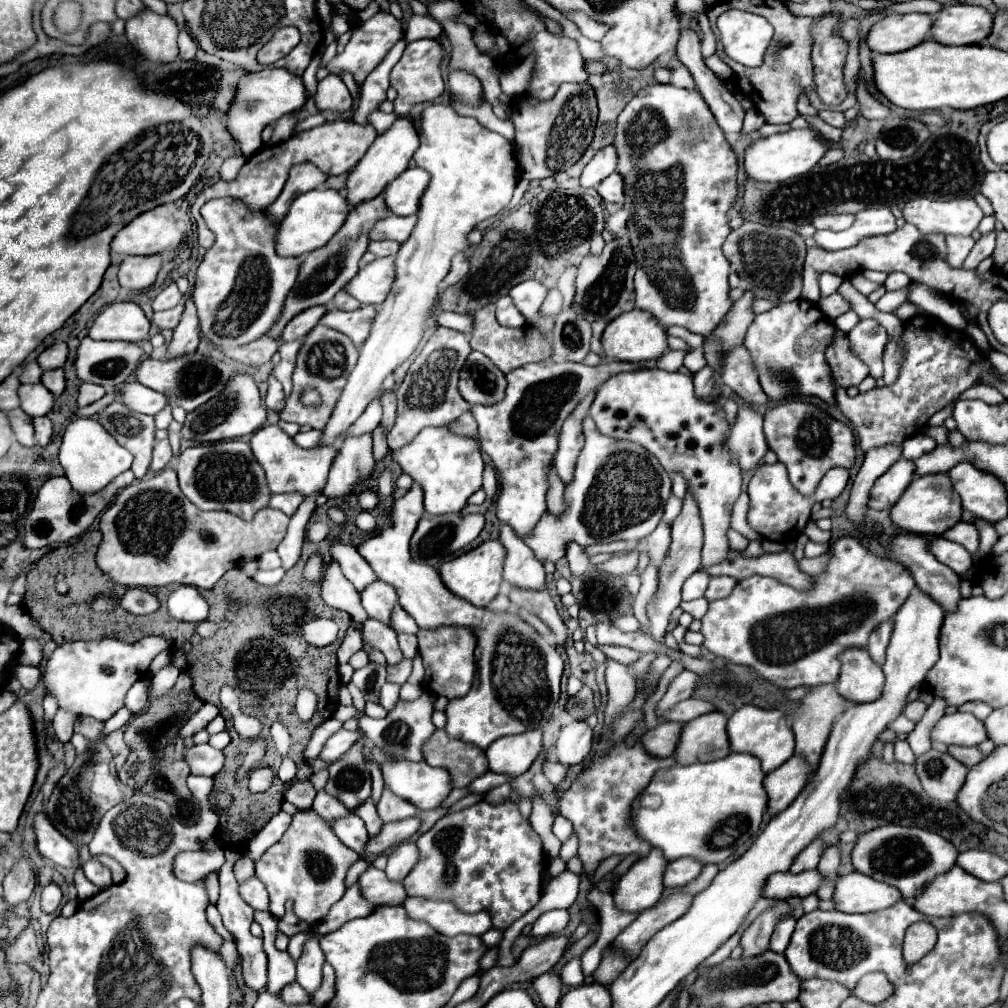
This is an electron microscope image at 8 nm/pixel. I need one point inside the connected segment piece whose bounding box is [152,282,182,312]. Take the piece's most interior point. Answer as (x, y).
(169, 297)

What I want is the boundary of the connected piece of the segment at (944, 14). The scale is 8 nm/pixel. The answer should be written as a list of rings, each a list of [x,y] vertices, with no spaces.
[[[952,4],[934,14],[930,38],[946,46],[980,44],[990,32],[990,14],[980,6]]]

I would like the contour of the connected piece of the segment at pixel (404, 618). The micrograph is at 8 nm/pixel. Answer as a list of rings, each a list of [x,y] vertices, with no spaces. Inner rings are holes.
[[[394,606],[392,616],[390,616],[390,626],[392,626],[394,632],[408,632],[408,634],[416,634],[418,632],[418,624],[400,606]]]

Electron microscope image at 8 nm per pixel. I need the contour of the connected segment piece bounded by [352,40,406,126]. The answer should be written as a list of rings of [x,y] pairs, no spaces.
[[[400,40],[400,42],[386,54],[386,58],[382,60],[382,64],[378,64],[378,66],[374,68],[374,72],[364,80],[364,84],[362,84],[362,88],[360,88],[360,94],[362,94],[360,104],[358,104],[356,110],[352,110],[354,122],[358,122],[358,124],[362,124],[362,126],[364,126],[364,124],[370,124],[370,122],[368,122],[368,116],[370,116],[374,110],[378,110],[378,106],[386,100],[386,90],[390,88],[390,84],[388,84],[390,68],[400,60],[404,48],[406,48],[406,42]]]

